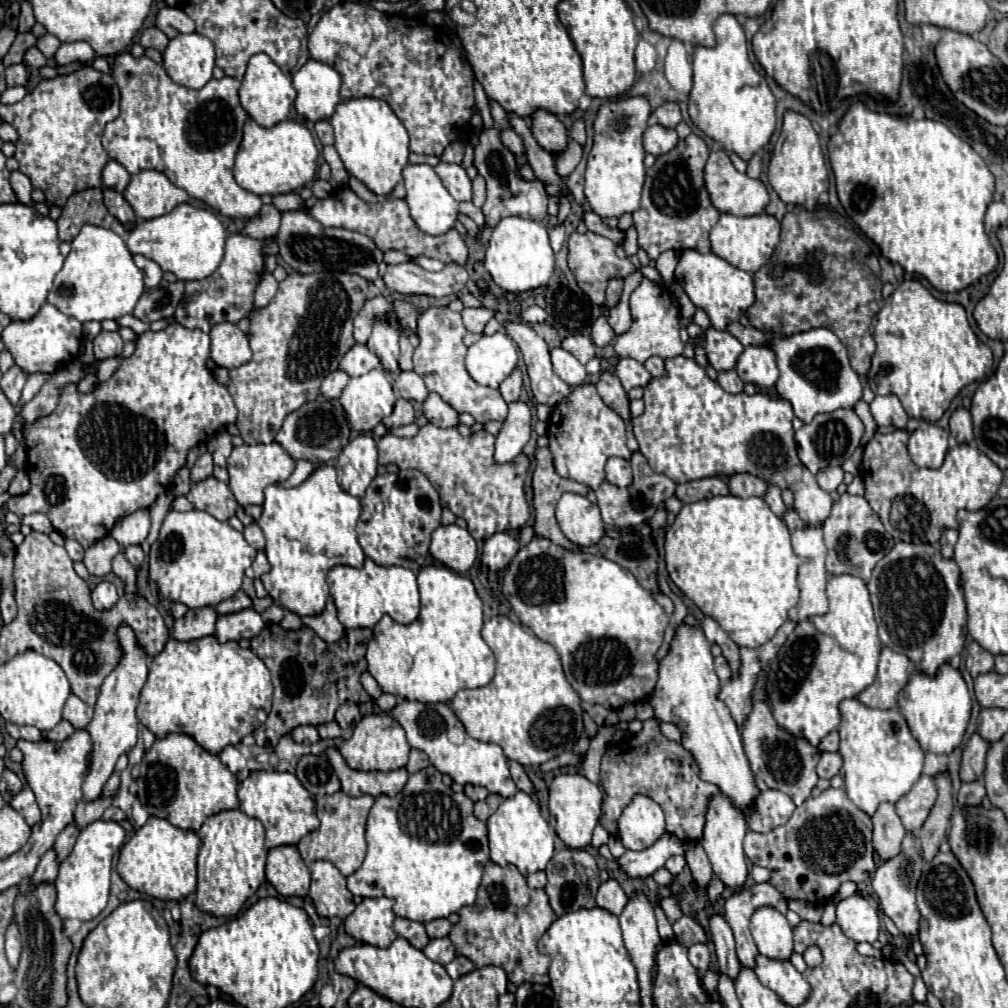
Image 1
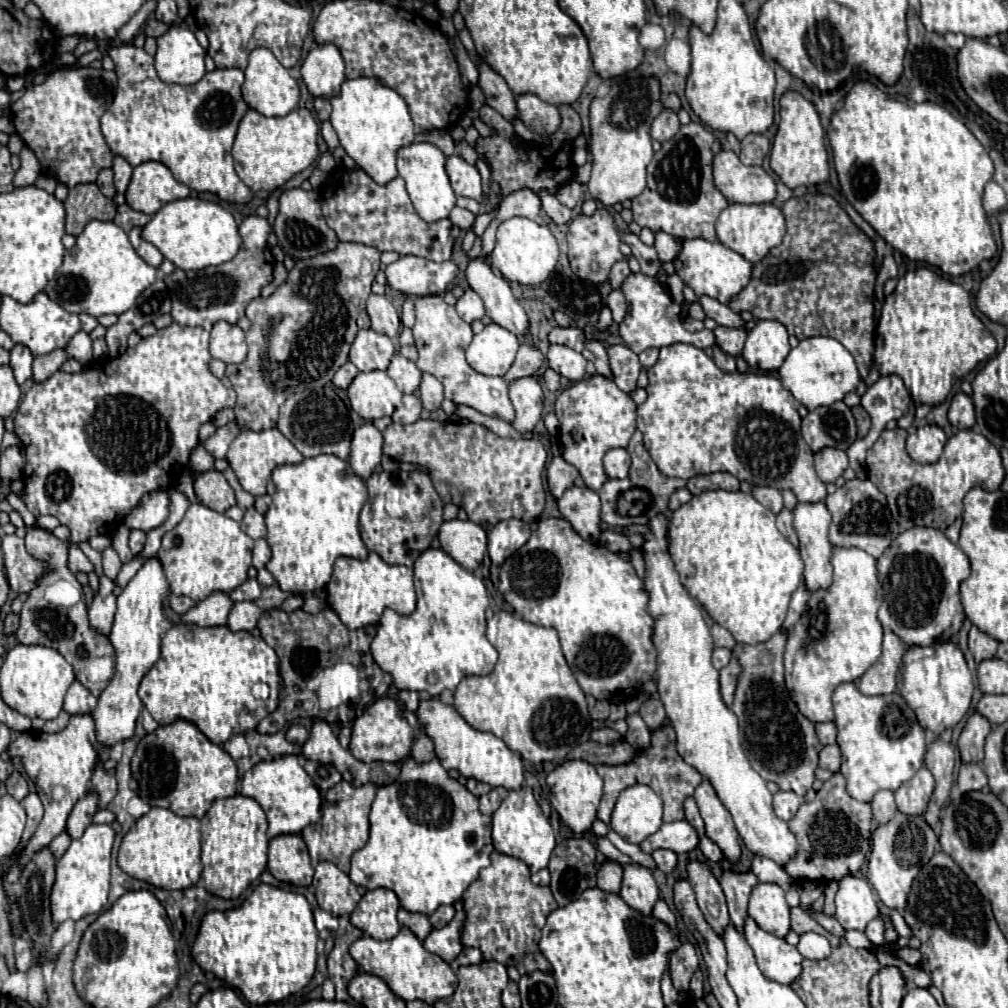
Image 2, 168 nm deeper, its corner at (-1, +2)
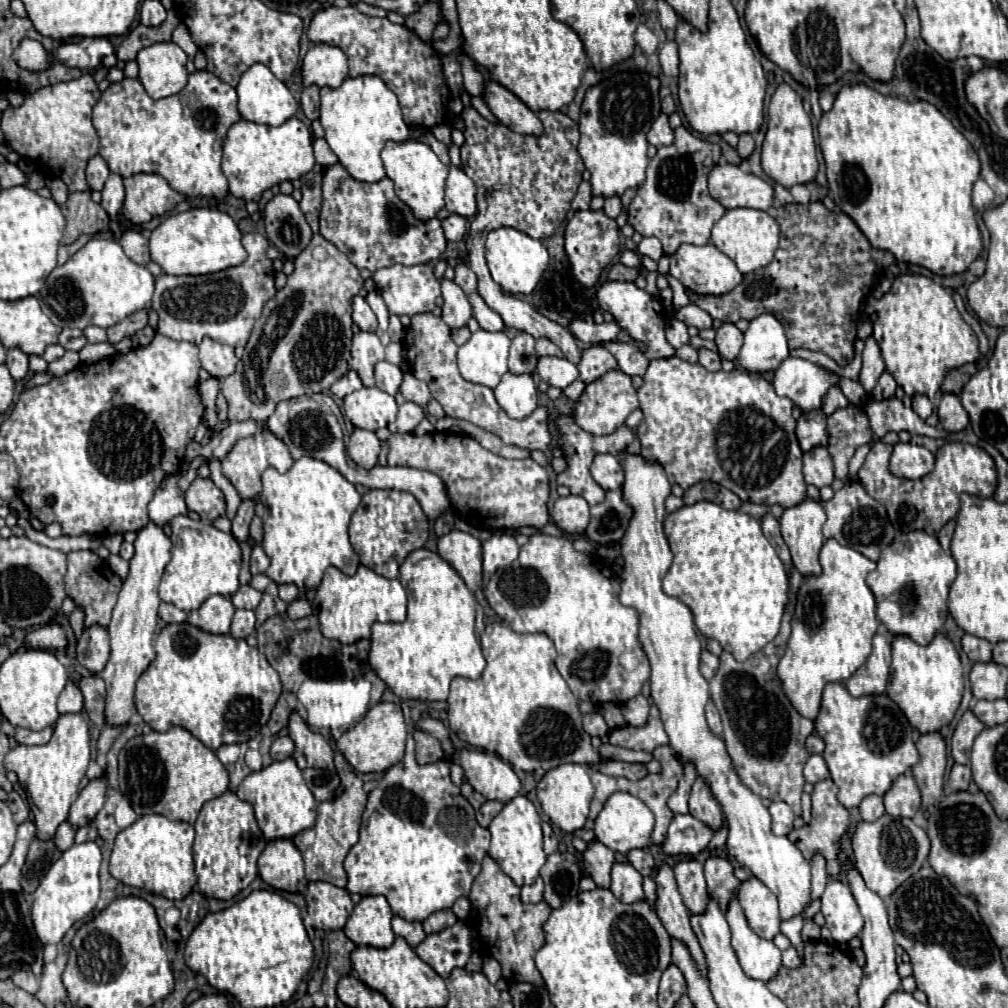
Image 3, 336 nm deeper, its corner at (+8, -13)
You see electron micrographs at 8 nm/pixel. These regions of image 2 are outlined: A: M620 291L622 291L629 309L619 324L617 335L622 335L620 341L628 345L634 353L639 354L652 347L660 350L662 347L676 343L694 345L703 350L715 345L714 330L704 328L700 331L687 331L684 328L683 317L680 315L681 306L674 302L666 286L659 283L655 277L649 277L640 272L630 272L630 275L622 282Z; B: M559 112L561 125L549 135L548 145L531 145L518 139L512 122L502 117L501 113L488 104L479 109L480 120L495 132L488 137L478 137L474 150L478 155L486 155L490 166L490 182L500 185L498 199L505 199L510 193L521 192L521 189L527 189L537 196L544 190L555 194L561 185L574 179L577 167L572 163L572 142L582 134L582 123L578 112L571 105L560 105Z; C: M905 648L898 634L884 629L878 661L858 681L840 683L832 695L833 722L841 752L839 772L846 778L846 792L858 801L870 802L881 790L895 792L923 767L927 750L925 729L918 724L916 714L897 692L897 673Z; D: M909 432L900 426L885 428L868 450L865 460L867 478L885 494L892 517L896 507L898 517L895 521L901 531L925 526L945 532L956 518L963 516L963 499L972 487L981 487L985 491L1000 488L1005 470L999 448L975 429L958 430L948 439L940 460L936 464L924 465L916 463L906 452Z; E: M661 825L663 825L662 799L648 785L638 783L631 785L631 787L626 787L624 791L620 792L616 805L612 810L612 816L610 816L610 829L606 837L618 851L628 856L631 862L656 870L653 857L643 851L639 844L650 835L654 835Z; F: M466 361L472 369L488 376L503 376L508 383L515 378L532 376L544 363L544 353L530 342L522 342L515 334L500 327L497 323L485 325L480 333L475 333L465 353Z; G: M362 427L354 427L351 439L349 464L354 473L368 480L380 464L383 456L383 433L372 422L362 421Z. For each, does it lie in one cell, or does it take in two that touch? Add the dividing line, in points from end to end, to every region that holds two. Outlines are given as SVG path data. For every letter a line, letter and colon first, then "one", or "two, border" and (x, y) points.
A: one
B: one
C: two, border (855, 682), (857, 687), (864, 694), (868, 695), (887, 694), (896, 690)
D: one
E: two, border (610, 828), (630, 842), (638, 844)
F: two, border (521, 341), (509, 369), (502, 375)
G: one

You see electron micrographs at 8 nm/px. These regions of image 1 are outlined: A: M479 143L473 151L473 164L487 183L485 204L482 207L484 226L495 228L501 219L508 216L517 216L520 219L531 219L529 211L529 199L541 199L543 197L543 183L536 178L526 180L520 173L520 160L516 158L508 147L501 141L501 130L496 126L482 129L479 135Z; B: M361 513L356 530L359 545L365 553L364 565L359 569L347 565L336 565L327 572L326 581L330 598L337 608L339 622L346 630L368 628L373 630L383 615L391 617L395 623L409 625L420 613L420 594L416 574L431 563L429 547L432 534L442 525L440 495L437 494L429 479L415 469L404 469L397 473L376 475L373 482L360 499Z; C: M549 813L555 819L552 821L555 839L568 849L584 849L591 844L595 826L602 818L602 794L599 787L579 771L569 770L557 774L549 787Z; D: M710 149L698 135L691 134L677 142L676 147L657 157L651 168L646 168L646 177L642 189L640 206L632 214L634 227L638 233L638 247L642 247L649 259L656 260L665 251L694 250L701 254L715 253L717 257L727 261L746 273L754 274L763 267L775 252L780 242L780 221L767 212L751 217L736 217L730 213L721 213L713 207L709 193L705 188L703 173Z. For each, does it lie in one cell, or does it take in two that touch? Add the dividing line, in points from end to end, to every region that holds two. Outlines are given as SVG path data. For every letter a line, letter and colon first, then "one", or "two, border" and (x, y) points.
A: one
B: two, border (366, 558), (370, 558), (376, 564), (405, 566), (416, 573)
C: one
D: two, border (722, 213), (709, 231), (708, 239), (711, 251)

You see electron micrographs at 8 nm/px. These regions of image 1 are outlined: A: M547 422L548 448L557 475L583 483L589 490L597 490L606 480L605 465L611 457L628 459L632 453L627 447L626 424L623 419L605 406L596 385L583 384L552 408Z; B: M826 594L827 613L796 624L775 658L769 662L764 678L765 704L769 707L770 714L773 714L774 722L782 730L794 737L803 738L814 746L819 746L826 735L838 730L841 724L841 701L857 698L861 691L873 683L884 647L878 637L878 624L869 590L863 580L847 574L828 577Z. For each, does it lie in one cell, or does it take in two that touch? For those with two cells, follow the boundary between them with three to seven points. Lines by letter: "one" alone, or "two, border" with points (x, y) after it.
A: one
B: one

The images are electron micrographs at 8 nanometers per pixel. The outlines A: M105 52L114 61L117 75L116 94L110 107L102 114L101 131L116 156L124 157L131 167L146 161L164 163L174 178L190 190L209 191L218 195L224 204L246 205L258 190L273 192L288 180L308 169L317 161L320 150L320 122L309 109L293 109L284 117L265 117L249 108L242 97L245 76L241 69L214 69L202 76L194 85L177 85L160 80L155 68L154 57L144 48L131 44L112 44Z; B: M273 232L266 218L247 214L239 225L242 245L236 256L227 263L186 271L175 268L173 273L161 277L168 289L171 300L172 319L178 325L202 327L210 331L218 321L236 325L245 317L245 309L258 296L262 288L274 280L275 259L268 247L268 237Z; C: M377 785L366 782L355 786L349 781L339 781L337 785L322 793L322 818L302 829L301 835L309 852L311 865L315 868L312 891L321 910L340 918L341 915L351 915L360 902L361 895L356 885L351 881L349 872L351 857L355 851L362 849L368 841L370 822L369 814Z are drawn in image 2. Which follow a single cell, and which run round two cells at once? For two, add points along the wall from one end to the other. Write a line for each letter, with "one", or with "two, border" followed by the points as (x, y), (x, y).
A: two, border (249, 108), (239, 120), (230, 154), (237, 176), (254, 192)
B: one
C: two, border (315, 868), (322, 860), (325, 860), (333, 862), (348, 874)

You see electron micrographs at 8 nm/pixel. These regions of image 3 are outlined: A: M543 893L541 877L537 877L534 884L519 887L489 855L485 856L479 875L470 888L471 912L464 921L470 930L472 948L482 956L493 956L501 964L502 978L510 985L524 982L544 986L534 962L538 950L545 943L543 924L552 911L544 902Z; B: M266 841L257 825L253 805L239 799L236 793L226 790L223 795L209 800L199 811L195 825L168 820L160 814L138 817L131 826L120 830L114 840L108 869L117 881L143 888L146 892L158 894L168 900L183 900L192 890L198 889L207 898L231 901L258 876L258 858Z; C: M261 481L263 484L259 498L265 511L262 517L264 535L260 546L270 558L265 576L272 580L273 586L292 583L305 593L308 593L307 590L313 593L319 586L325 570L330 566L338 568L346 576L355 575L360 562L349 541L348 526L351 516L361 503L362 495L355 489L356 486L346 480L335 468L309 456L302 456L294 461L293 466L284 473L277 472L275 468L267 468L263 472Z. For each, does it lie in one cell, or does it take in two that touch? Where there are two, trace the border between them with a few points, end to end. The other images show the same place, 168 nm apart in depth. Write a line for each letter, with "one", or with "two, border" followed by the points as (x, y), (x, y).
A: two, border (520, 887), (519, 896), (525, 904), (543, 901)
B: two, border (194, 825), (191, 851), (194, 873), (196, 875), (196, 887)
C: one

